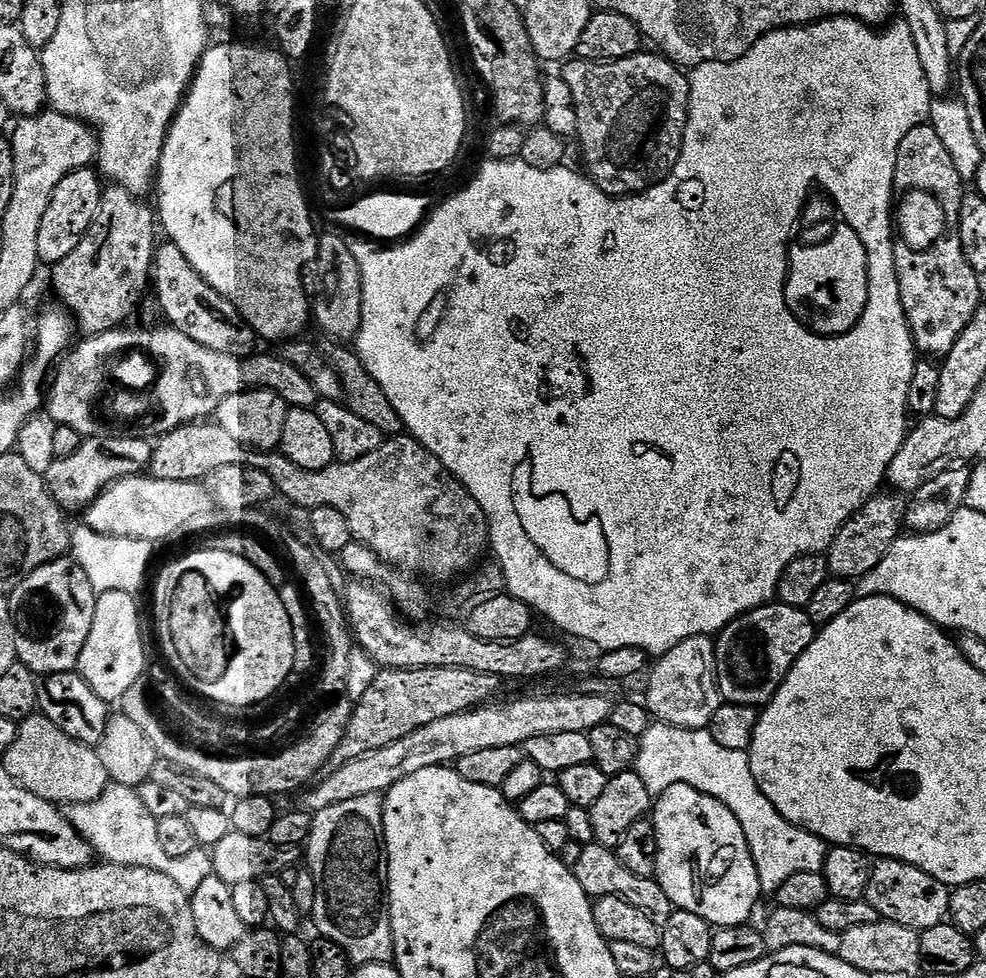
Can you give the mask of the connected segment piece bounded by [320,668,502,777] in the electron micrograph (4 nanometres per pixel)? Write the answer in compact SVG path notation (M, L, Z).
M385 668L377 671L366 694L355 701L346 734L342 742L338 742L338 750L334 750L322 766L320 776L338 774L346 762L354 762L362 758L362 754L370 754L370 750L382 750L390 746L390 742L398 742L398 738L406 738L406 734L414 734L414 730L438 722L438 718L471 712L489 703L500 687L499 676L465 668Z

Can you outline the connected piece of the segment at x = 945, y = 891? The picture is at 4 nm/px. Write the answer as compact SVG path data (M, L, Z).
M877 859L872 866L870 882L866 886L864 899L874 910L878 910L881 920L889 920L898 926L913 928L922 933L930 926L938 926L949 919L948 907L952 893L949 885L938 882L930 874L918 870L901 860Z

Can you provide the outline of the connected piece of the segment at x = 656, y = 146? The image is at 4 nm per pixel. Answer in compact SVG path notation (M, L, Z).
M641 50L621 60L572 58L563 65L562 77L570 86L577 108L575 135L580 138L580 148L588 163L587 175L608 196L635 196L654 187L672 173L680 157L688 125L689 77L667 56L652 52Z

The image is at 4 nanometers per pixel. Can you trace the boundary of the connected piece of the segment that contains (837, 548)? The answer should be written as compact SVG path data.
M900 494L884 495L873 496L849 520L841 523L838 534L826 549L828 571L833 577L859 581L861 576L870 574L870 570L882 562L882 558L891 550L892 543L900 539L905 527L904 515L908 509L908 500Z

